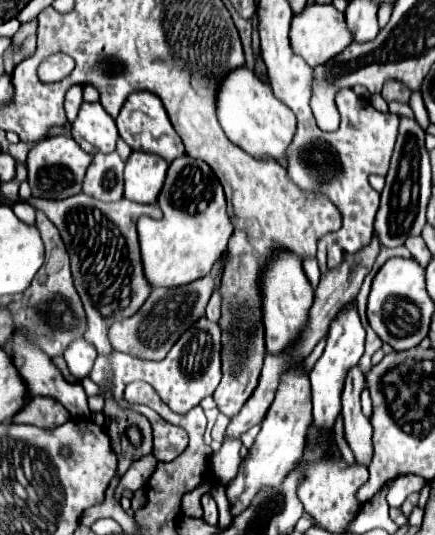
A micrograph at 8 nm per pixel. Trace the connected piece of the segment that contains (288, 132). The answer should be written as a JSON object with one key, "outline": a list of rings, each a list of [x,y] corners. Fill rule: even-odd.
{"outline":[[[247,66],[231,70],[217,88],[215,108],[219,124],[231,142],[241,146],[255,158],[269,156],[279,162],[285,158],[285,150],[293,140],[297,120],[293,112],[285,108],[279,98],[275,98],[271,86],[267,82],[261,82],[253,70],[249,70]]]}

